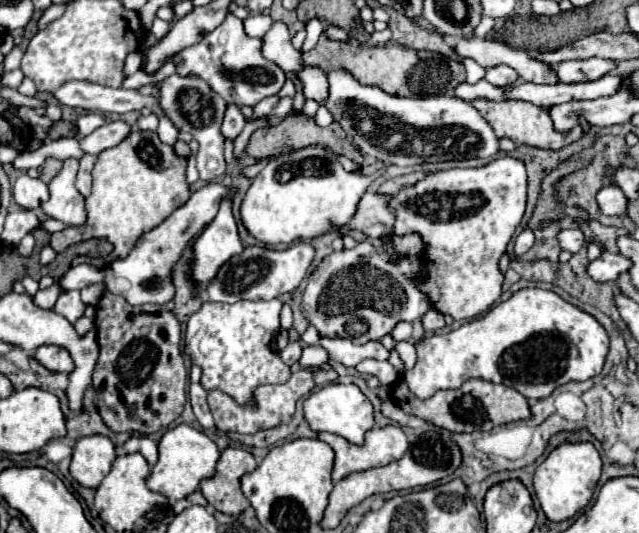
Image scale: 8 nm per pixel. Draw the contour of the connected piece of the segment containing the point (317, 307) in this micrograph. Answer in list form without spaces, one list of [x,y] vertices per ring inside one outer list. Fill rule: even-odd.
[[[358,243],[354,249],[344,249],[340,253],[332,253],[322,259],[316,271],[310,275],[304,297],[302,297],[302,313],[304,317],[318,329],[324,337],[346,337],[352,343],[368,343],[388,335],[398,321],[414,321],[422,317],[430,305],[424,293],[412,285],[412,277],[420,273],[418,259],[402,259],[398,263],[384,261],[372,247],[372,243]]]

